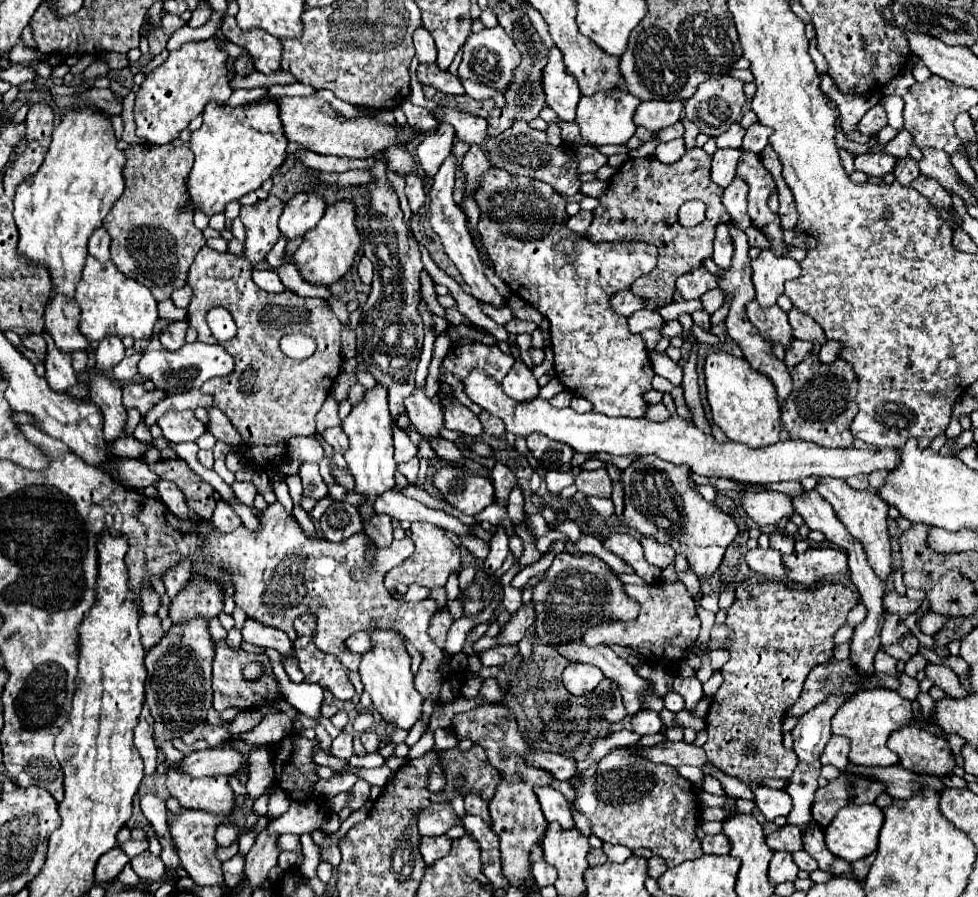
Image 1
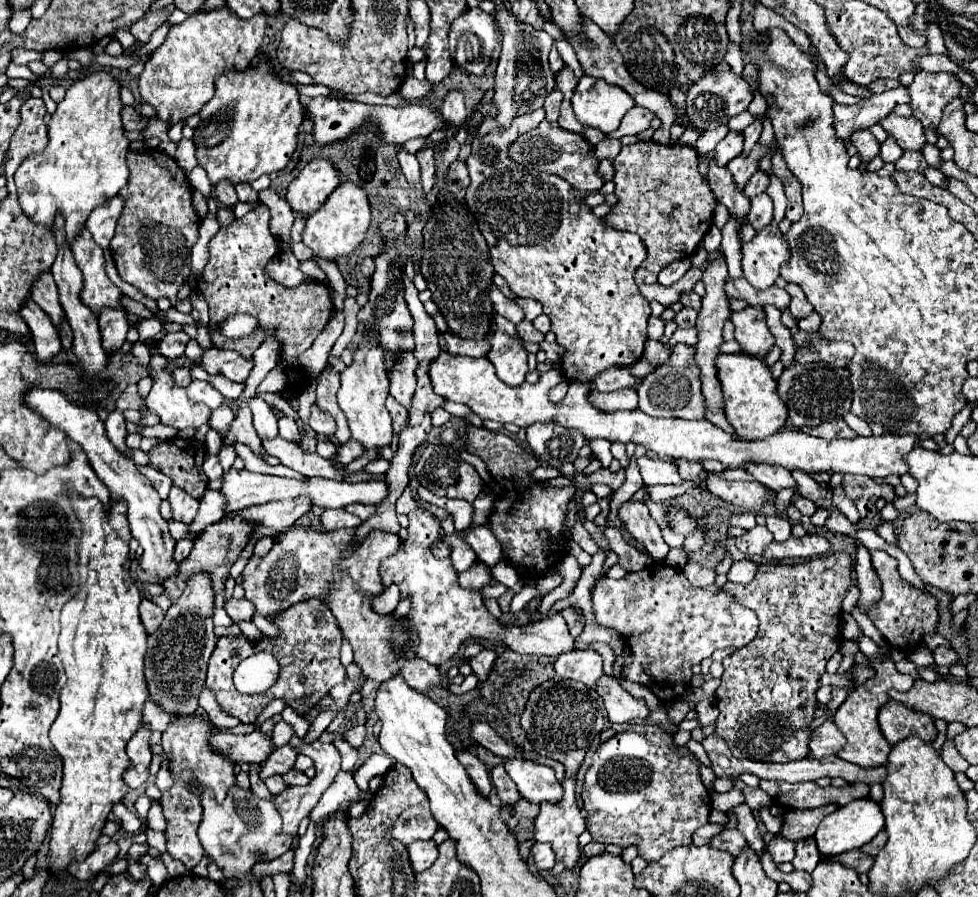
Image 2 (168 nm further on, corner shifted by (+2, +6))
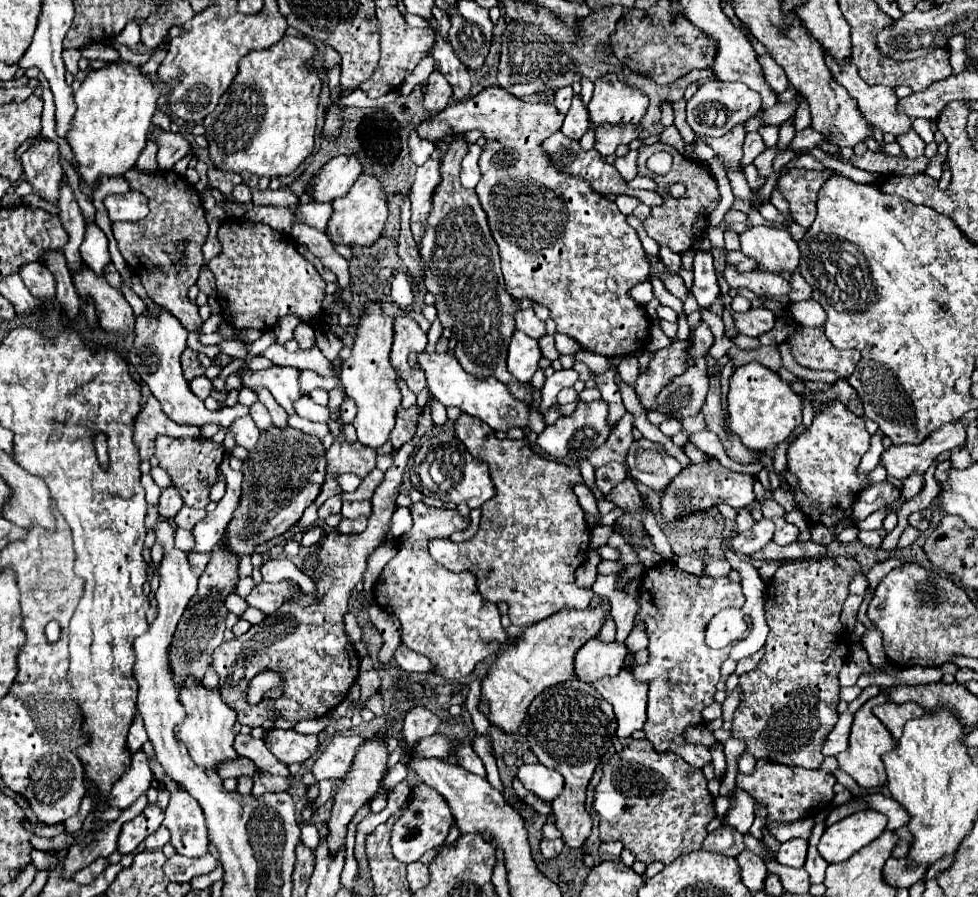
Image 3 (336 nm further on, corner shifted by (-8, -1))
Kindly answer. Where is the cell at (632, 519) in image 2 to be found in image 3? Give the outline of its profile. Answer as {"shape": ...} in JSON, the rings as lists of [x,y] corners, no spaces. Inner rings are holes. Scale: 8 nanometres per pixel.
{"shape":[[[627,478],[627,480],[623,480],[621,484],[617,484],[609,494],[605,494],[603,496],[605,500],[609,500],[609,502],[613,502],[615,506],[619,506],[619,508],[623,508],[625,512],[629,512],[629,514],[635,514],[635,512],[641,512],[641,494],[639,494],[639,490],[635,488],[635,482],[631,480],[631,478]]]}

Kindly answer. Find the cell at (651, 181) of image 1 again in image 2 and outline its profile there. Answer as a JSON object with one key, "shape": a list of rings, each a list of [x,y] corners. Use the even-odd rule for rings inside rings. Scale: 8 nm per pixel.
{"shape":[[[637,141],[633,145],[621,147],[621,153],[613,161],[615,175],[615,195],[619,201],[613,205],[613,209],[601,217],[601,221],[611,227],[611,229],[621,229],[621,231],[633,231],[641,235],[641,239],[649,247],[647,259],[641,263],[641,269],[635,271],[635,283],[657,283],[657,275],[663,267],[667,267],[675,259],[687,259],[691,257],[699,243],[703,241],[705,233],[711,227],[713,219],[713,209],[715,209],[715,197],[709,189],[709,185],[701,179],[697,173],[697,151],[687,145],[659,145],[653,141]]]}

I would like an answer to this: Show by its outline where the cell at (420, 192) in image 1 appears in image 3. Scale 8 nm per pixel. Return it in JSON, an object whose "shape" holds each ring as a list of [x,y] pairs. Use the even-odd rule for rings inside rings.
{"shape":[[[417,130],[409,134],[409,150],[415,166],[421,166],[429,160],[429,140],[421,140],[421,136],[417,136]]]}

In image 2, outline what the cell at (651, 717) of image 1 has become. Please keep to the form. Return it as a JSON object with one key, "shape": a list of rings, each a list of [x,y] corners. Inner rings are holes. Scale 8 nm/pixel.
{"shape":[[[603,675],[597,681],[597,693],[603,697],[611,723],[631,723],[635,719],[647,719],[649,709],[643,701],[633,699],[615,677]]]}

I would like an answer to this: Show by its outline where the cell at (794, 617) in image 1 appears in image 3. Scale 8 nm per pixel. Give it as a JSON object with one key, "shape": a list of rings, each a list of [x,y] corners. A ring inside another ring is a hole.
{"shape":[[[837,556],[837,558],[819,558],[819,560],[813,560],[813,558],[805,558],[805,560],[797,560],[797,562],[787,562],[787,564],[781,564],[775,572],[775,576],[769,580],[769,586],[765,590],[765,620],[769,624],[769,636],[767,636],[767,642],[765,642],[765,656],[763,660],[757,664],[755,670],[747,672],[747,674],[741,674],[739,676],[739,688],[743,690],[743,700],[739,704],[739,708],[735,710],[735,718],[733,718],[733,736],[735,738],[743,738],[747,742],[747,752],[753,754],[755,758],[767,758],[767,760],[773,760],[773,762],[779,762],[779,764],[787,764],[787,766],[801,766],[801,768],[807,768],[807,770],[815,770],[821,766],[823,762],[823,754],[821,754],[821,748],[823,748],[823,742],[827,738],[827,734],[833,730],[835,722],[837,722],[837,704],[839,704],[839,680],[837,680],[837,674],[843,666],[843,662],[847,660],[849,656],[849,646],[847,646],[847,632],[839,620],[841,616],[841,608],[843,608],[843,602],[849,594],[849,580],[851,576],[855,576],[857,572],[861,570],[859,562],[851,560],[851,558],[845,558],[845,556]]]}

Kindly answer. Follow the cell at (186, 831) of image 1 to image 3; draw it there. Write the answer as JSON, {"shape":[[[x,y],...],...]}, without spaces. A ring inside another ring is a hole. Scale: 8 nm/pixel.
{"shape":[[[149,758],[149,768],[155,778],[165,780],[165,788],[171,792],[171,800],[165,808],[163,826],[171,832],[173,848],[187,858],[199,858],[207,854],[209,838],[205,828],[205,816],[197,800],[193,800],[193,796],[189,796],[185,790],[177,790],[175,782],[165,774],[157,758]]]}

